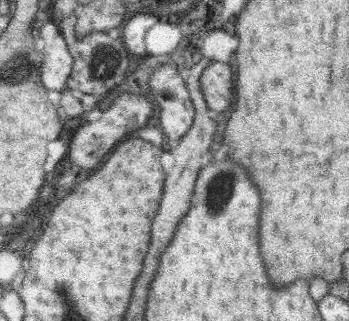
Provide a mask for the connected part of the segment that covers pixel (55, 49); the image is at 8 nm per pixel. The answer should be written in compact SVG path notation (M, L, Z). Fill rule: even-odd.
M53 21L40 25L40 37L44 41L40 78L42 84L53 91L63 91L73 69L74 59L68 50L66 41Z

